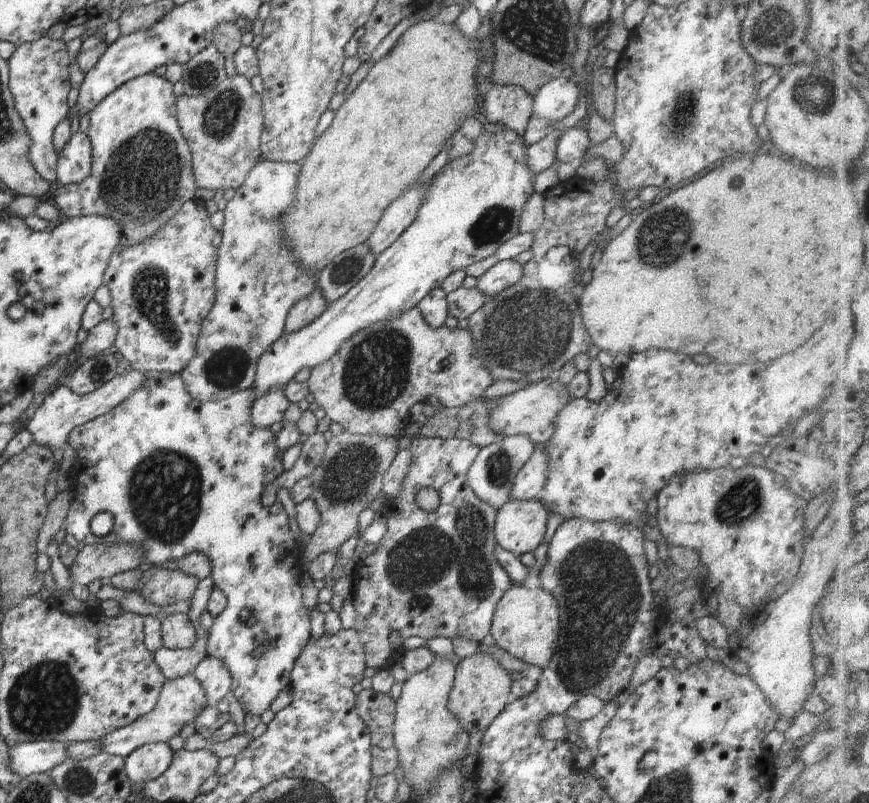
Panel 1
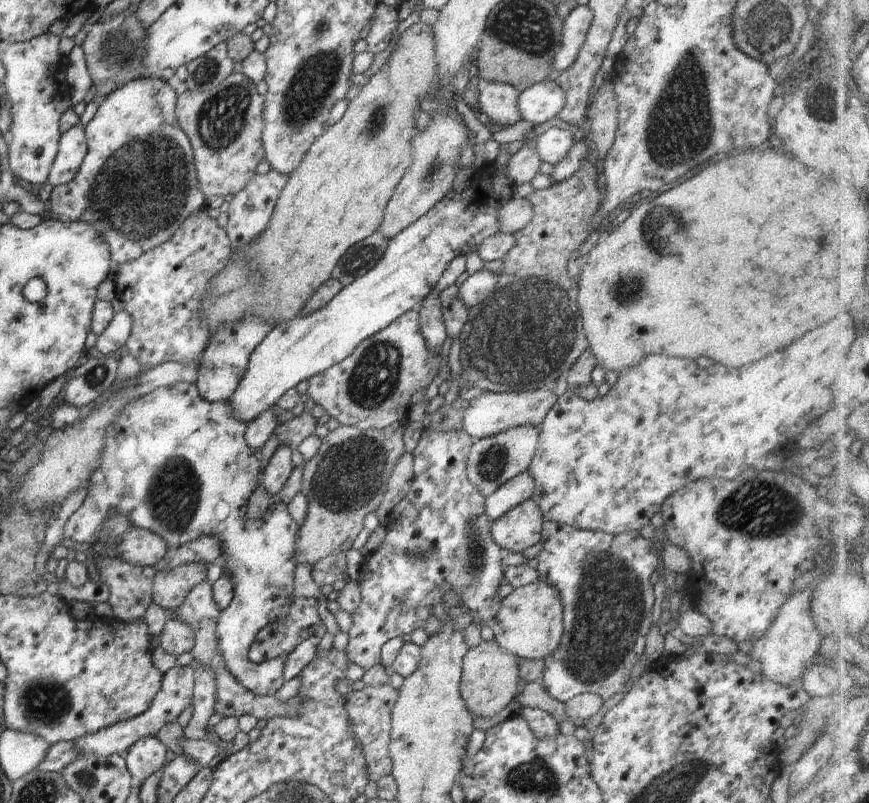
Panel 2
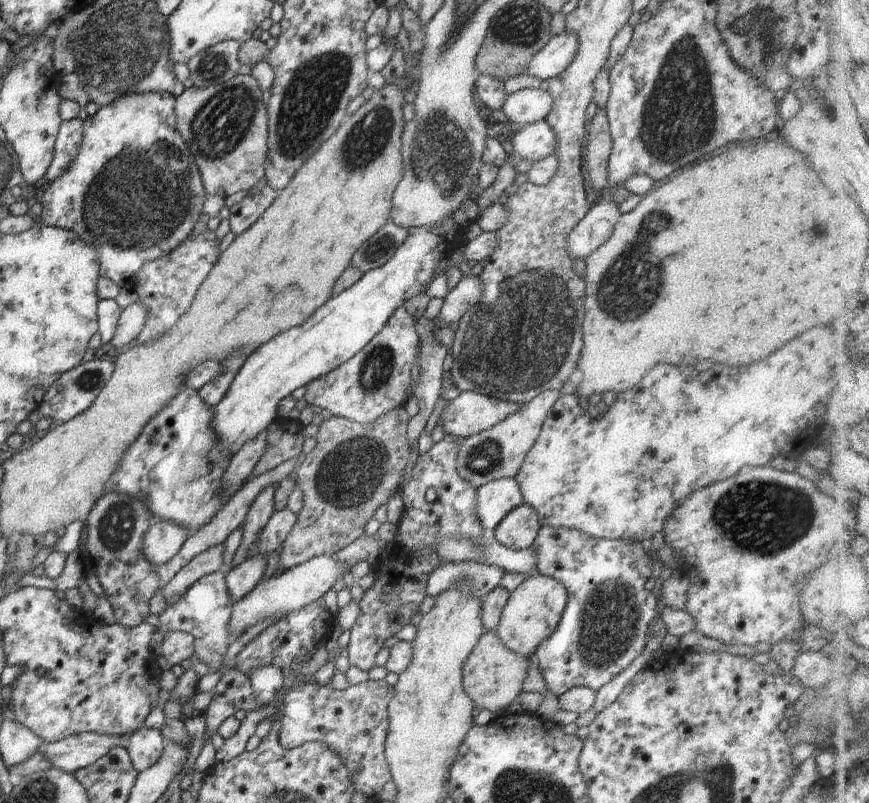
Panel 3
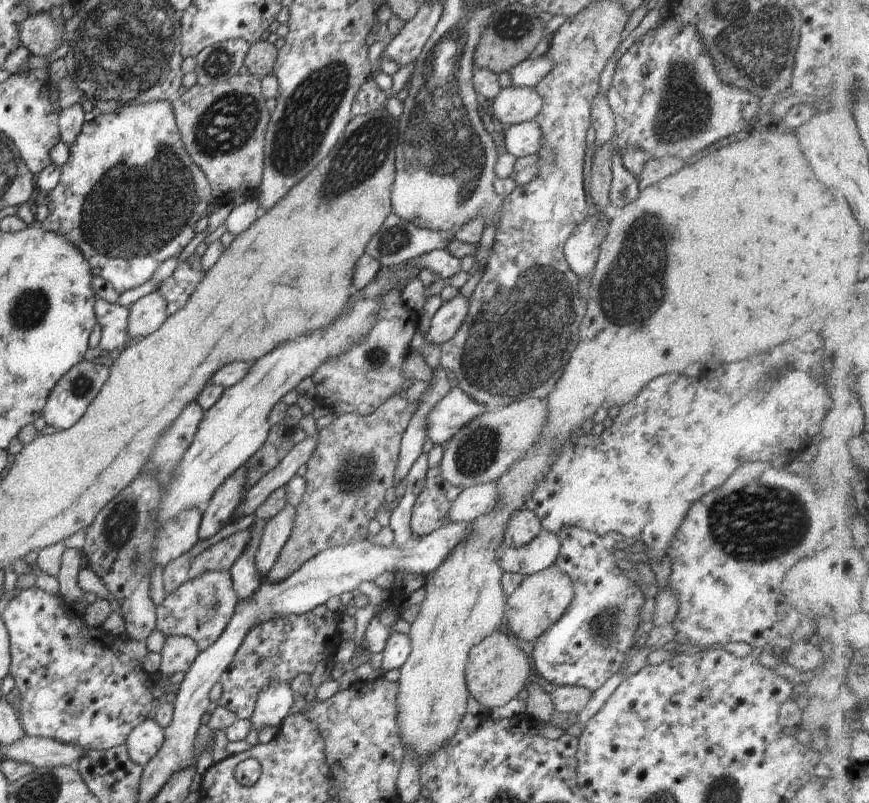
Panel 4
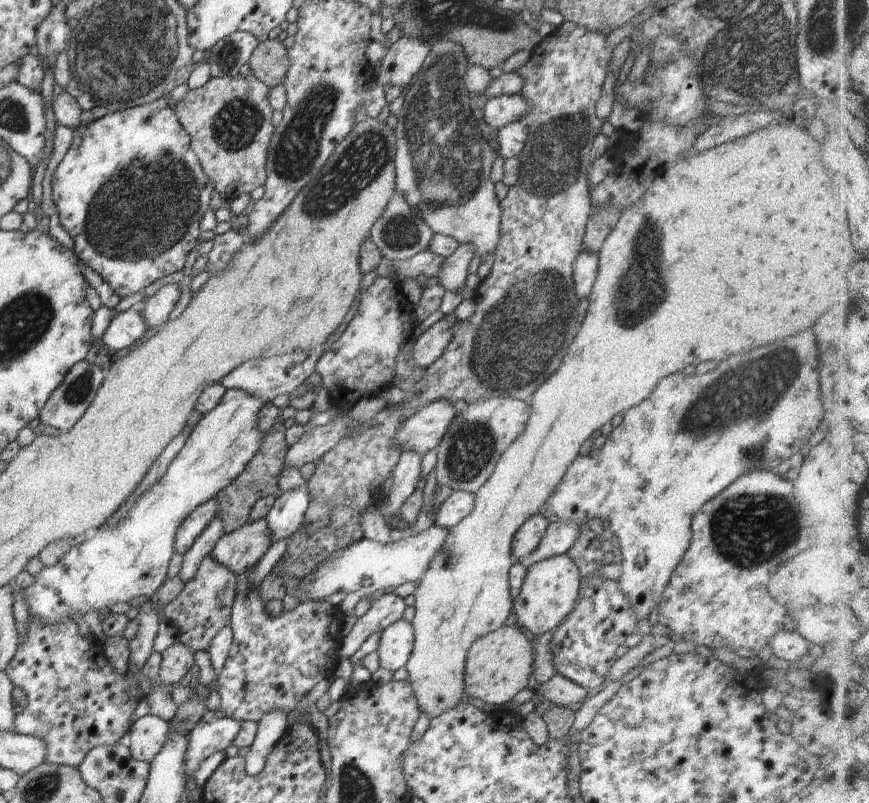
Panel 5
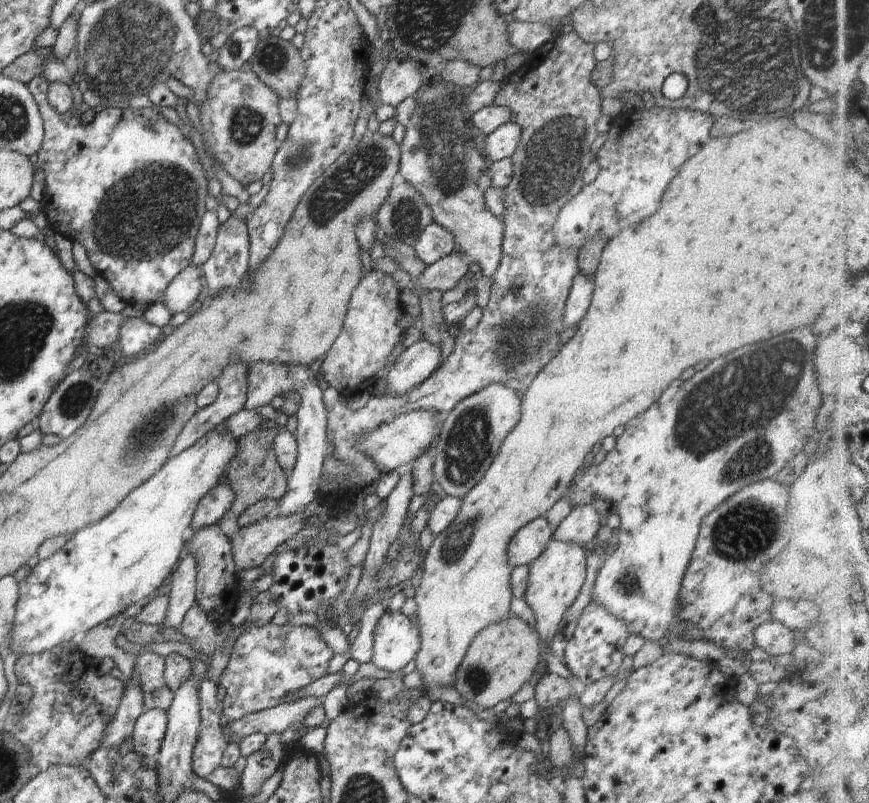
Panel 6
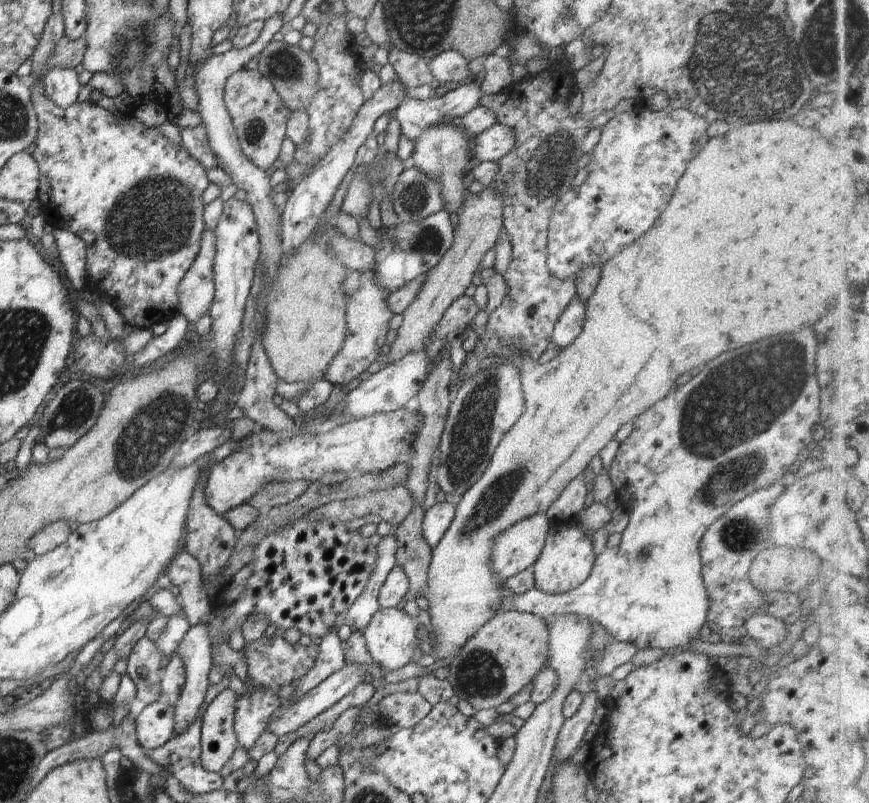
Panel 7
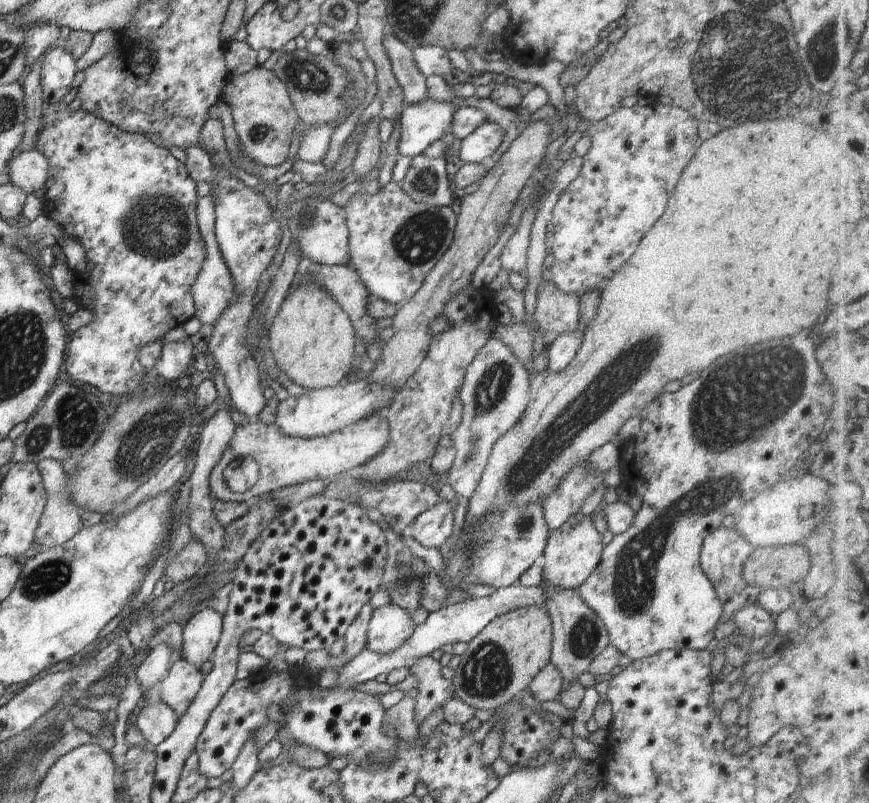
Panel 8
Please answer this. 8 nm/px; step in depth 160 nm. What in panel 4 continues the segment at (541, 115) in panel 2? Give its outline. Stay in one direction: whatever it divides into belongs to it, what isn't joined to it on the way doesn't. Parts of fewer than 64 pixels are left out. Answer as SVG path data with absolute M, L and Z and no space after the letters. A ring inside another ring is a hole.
M510 87L500 90L492 102L494 116L504 124L516 125L535 121L542 109L542 98L528 87Z

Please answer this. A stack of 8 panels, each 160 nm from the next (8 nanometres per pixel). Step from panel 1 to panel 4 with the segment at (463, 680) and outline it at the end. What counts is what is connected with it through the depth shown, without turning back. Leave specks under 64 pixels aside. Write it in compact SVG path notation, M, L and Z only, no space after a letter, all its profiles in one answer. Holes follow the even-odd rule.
M496 630L491 636L470 650L465 667L465 680L469 694L487 710L500 708L518 697L530 676L527 647L521 645L506 630Z

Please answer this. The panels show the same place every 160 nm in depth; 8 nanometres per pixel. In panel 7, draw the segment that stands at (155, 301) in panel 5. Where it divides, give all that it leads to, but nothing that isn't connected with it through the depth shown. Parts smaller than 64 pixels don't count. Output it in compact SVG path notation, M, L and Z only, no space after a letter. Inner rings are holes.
M206 228L201 236L198 254L177 286L178 311L190 324L210 310L215 293L213 262L215 236Z

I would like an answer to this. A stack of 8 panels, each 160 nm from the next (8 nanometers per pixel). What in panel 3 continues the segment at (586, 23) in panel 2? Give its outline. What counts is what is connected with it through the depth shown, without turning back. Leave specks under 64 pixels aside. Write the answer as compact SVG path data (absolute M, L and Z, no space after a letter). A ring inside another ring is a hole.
M564 31L554 35L528 63L526 73L542 79L558 76L570 66L577 50L578 37L573 32Z

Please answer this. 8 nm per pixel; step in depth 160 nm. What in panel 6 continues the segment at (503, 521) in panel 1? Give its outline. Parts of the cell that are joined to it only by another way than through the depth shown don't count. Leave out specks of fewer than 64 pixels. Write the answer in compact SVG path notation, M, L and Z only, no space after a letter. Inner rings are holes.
M545 517L530 521L523 526L507 546L508 562L511 568L533 563L546 550L553 531Z

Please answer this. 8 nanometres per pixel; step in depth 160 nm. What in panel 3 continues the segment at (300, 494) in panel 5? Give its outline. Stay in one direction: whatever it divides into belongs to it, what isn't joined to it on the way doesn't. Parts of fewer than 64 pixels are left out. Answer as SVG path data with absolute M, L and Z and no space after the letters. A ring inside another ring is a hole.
M258 554L225 572L226 588L233 604L242 600L261 582L264 567L265 557Z

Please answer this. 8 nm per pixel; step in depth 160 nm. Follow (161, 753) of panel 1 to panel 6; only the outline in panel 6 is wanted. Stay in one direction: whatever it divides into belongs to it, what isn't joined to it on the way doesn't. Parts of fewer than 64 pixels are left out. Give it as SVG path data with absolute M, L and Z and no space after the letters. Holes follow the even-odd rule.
M160 709L145 710L135 722L132 734L134 752L141 758L155 759L167 731L167 712Z

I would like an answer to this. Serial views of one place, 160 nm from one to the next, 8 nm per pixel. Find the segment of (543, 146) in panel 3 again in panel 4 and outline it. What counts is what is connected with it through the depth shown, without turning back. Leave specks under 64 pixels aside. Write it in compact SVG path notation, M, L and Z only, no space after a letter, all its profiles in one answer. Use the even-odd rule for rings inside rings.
M536 121L511 125L504 136L506 151L516 159L538 152L540 142L542 142L542 130Z

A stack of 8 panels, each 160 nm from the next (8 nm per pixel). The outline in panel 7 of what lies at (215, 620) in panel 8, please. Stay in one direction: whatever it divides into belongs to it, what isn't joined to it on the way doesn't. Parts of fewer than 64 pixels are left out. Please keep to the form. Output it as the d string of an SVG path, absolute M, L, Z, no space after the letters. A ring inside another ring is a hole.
M209 623L189 627L177 648L177 655L184 663L185 683L176 704L173 706L175 722L173 737L181 735L189 726L196 724L213 690L208 681L208 673L214 665L212 659L212 644L208 637L208 625Z

